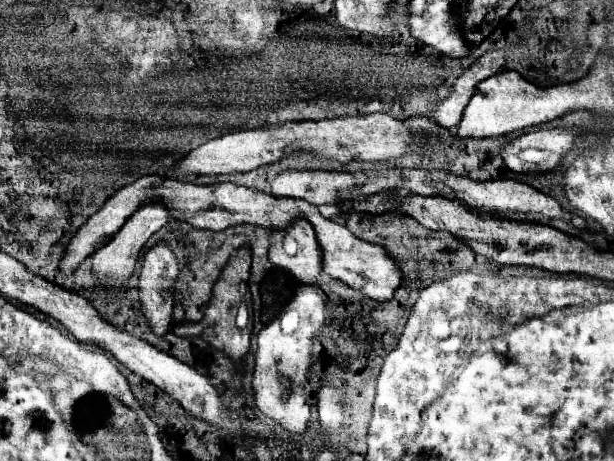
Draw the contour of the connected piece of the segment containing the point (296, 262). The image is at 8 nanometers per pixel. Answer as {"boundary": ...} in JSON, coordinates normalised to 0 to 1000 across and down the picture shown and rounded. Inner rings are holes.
{"boundary":[[[489,479],[489,484],[479,484],[479,492],[469,492],[466,501],[453,505],[443,523],[443,536],[446,536],[446,544],[453,544],[453,549],[436,553],[440,570],[446,579],[469,588],[479,605],[485,605],[489,614],[498,614],[498,618],[515,618],[521,610],[521,601],[524,601],[521,531],[502,484]],[[463,514],[476,514],[485,527],[485,549],[479,557],[463,549],[463,540],[459,540]]]}

